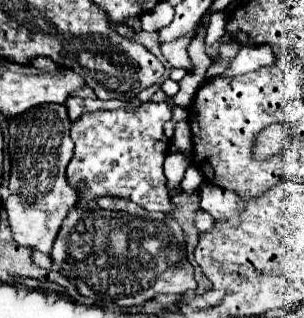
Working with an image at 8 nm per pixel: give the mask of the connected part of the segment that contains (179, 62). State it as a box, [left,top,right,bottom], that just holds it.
[161,36,191,69]

